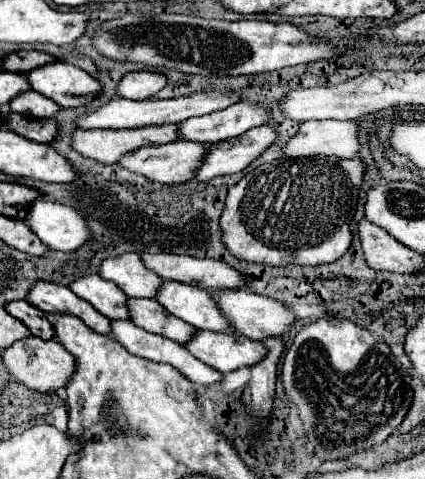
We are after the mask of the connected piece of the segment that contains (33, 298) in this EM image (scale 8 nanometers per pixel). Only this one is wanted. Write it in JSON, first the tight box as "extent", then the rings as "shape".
{"extent":[27,280,111,334],"shape":[[[37,280],[33,288],[29,290],[27,302],[43,312],[61,312],[61,314],[73,314],[81,318],[89,328],[93,328],[99,334],[111,334],[109,318],[101,316],[91,304],[77,298],[67,286],[57,286],[53,282]]]}

